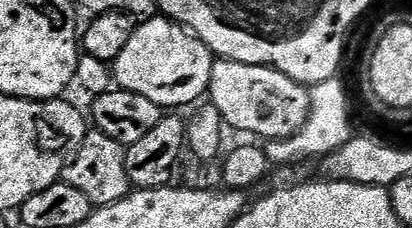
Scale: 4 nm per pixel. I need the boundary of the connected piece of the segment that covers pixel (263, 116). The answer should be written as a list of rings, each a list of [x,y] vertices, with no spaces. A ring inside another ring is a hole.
[[[217,58],[212,64],[208,86],[211,106],[218,109],[225,124],[236,131],[257,135],[260,141],[288,139],[306,125],[311,109],[309,88],[286,77],[272,67],[235,63],[232,59]]]

